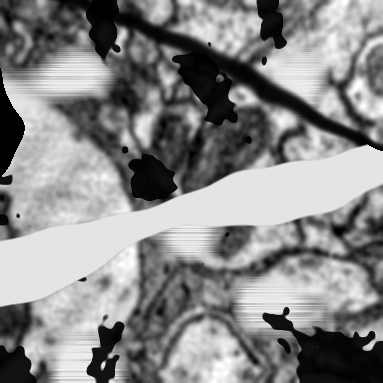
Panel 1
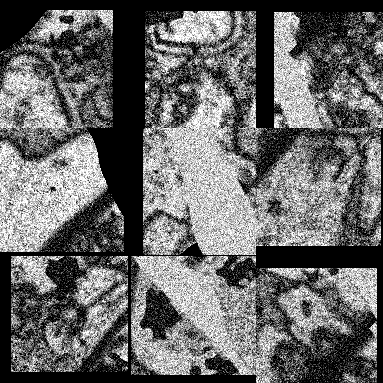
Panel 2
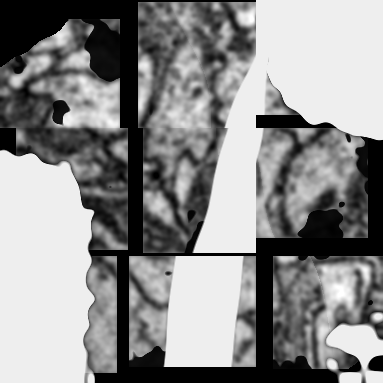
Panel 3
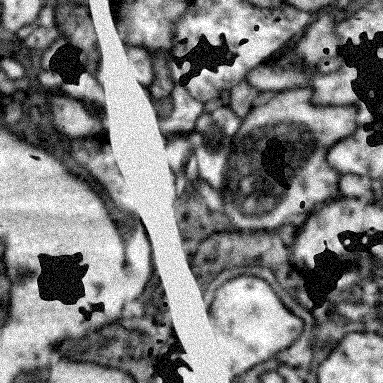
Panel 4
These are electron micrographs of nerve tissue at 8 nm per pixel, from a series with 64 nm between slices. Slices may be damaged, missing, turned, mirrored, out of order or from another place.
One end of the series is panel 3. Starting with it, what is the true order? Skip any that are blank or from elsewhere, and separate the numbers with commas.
3, 2, 1, 4

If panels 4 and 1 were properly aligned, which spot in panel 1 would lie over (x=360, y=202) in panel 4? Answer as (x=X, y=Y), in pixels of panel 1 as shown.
(x=327, y=254)

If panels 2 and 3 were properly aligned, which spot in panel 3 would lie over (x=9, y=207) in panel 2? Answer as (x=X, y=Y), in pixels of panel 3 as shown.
(x=103, y=340)

